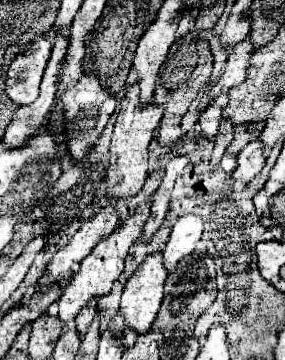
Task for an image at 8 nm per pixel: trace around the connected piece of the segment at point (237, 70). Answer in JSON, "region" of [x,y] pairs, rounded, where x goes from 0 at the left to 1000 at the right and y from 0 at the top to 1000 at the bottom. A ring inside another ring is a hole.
{"region":[[[860,106],[853,117],[839,117],[832,128],[811,133],[804,144],[804,161],[796,161],[796,178],[789,178],[789,194],[782,194],[782,211],[747,233],[733,267],[740,272],[761,272],[768,261],[789,261],[804,256],[818,239],[846,233],[860,222],[860,206],[867,206],[867,172],[888,150],[888,122],[874,106]]]}

